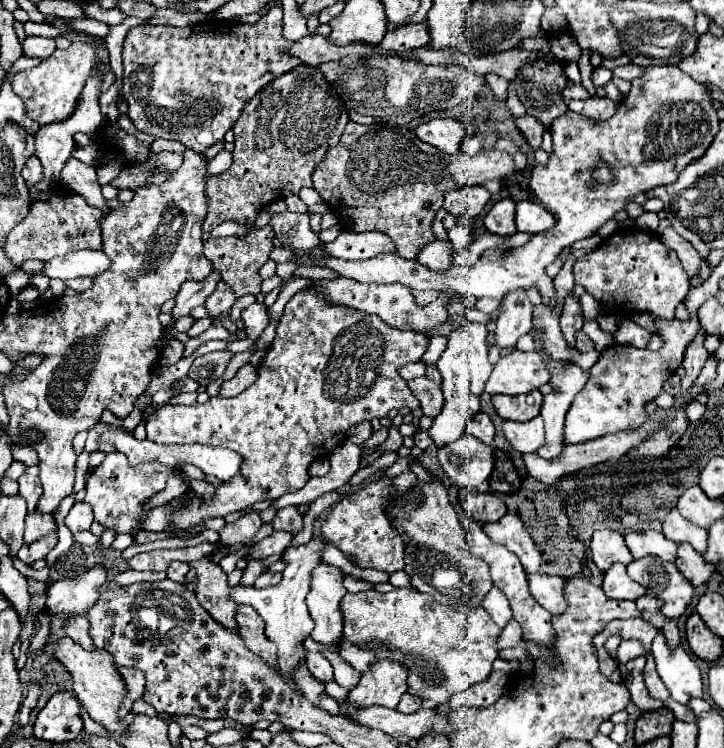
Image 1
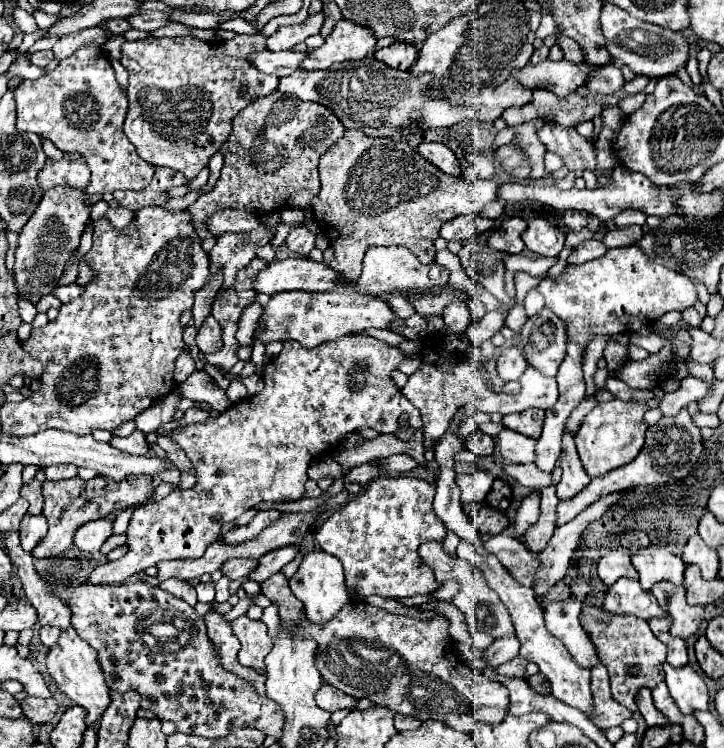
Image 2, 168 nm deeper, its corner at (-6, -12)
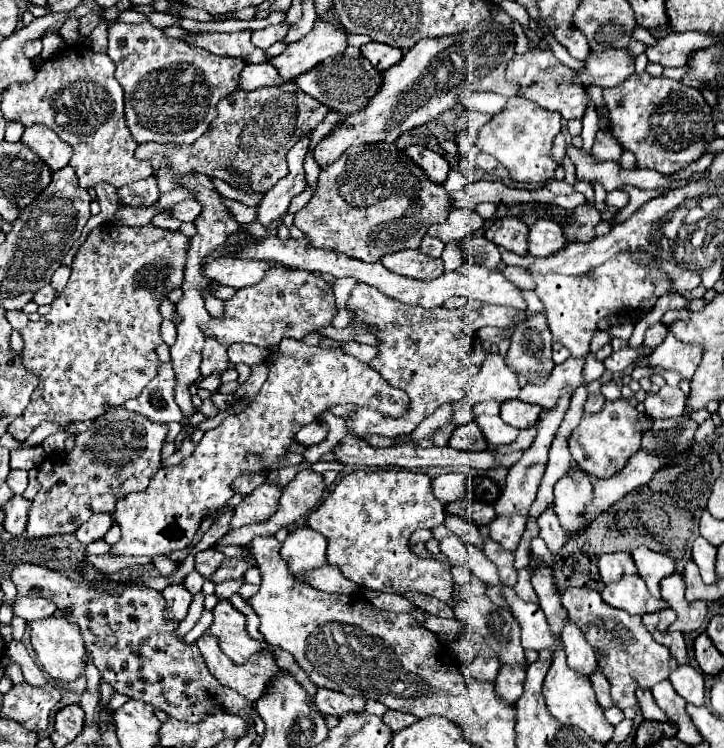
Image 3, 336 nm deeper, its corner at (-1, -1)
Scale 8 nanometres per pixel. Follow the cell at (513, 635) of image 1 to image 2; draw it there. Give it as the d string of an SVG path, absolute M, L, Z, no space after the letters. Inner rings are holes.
M516 656L516 658L512 658L512 660L504 662L504 664L500 664L500 666L496 668L496 672L498 672L498 674L504 674L504 676L524 678L524 668L526 668L526 660L520 658L520 656Z

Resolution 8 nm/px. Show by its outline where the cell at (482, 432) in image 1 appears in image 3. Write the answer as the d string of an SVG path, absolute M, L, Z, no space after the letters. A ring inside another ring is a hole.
M471 421L463 427L457 427L449 439L449 447L455 447L455 449L461 449L461 451L485 451L487 443L483 439L483 433L479 431L477 423Z

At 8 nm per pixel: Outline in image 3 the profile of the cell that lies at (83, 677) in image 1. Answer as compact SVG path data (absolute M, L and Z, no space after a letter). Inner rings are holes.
M47 617L47 619L41 619L41 621L31 621L27 625L29 625L29 631L31 631L31 645L37 653L39 663L47 671L47 675L53 677L53 679L65 681L65 683L75 681L79 677L79 673L85 669L83 667L85 645L83 645L79 627L71 621L67 621L65 617Z

